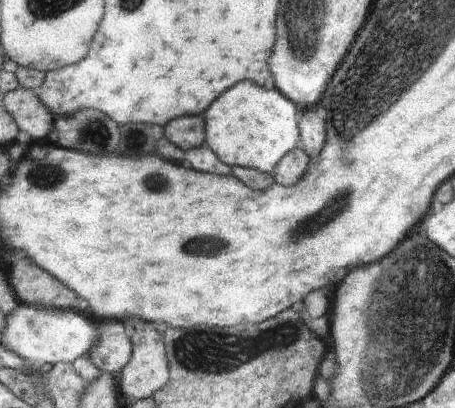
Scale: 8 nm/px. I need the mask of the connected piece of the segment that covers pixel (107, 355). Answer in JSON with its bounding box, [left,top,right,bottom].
[91,320,134,376]

